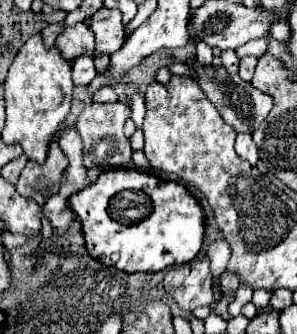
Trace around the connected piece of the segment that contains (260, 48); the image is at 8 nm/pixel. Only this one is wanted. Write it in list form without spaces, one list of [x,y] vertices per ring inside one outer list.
[[[258,38],[258,40],[250,40],[246,42],[244,46],[238,46],[236,48],[236,54],[238,58],[244,58],[244,56],[254,56],[254,58],[260,58],[268,48],[268,40],[266,38]]]

